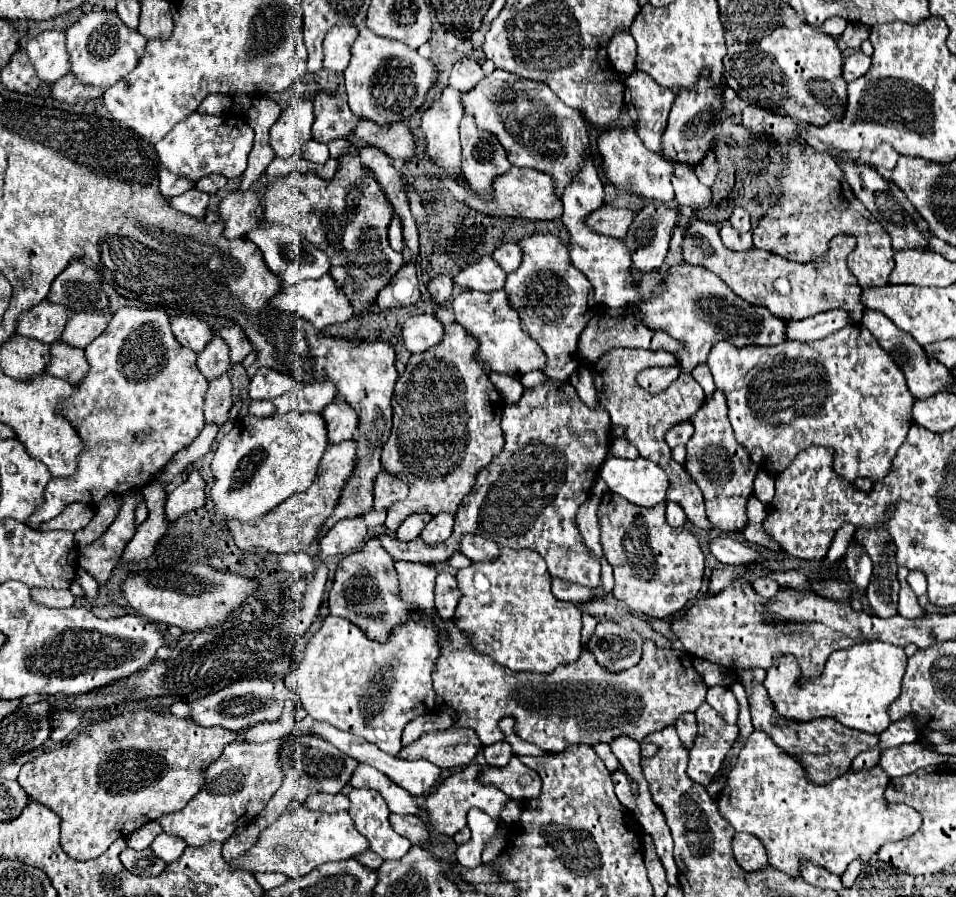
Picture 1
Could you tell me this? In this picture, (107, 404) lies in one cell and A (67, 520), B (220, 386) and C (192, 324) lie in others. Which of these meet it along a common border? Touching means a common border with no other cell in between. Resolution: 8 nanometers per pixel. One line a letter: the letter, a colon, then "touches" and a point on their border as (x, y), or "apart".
A: touches (64, 509)
B: touches (203, 403)
C: touches (179, 341)

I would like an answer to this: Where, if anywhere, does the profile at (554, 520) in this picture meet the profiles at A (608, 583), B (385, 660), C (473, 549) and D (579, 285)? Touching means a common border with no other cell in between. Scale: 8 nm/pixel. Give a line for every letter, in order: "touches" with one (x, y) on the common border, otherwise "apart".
A: touches (600, 572)
B: touches (414, 562)
C: touches (477, 535)
D: touches (558, 380)

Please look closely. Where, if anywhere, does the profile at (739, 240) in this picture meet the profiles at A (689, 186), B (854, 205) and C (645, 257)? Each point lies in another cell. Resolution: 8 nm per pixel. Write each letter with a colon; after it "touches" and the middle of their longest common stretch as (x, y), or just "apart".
A: apart
B: touches (752, 238)
C: apart

